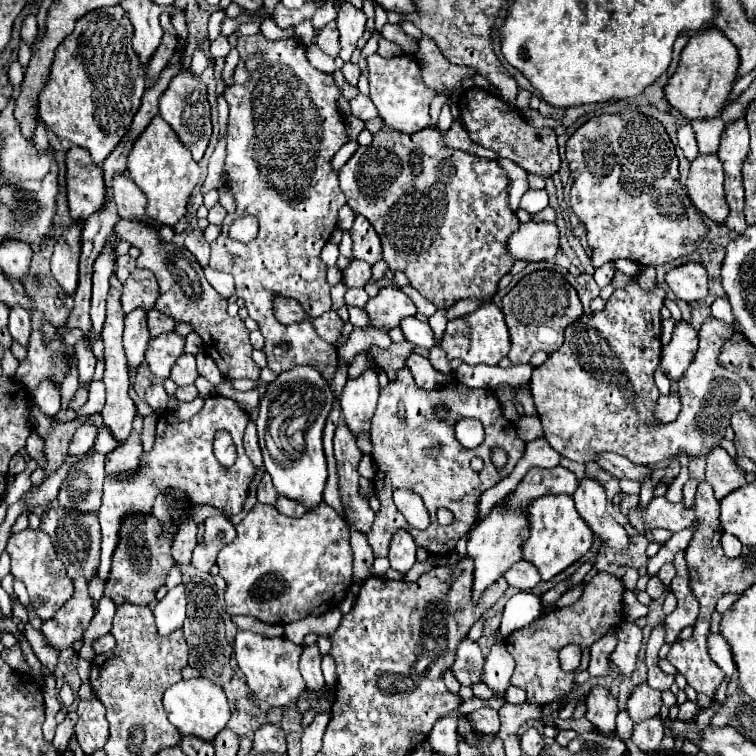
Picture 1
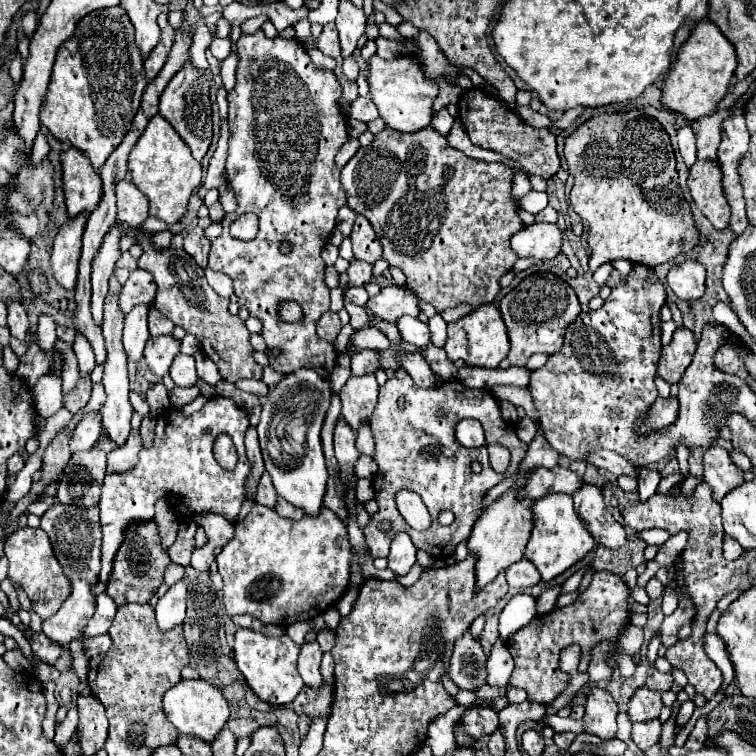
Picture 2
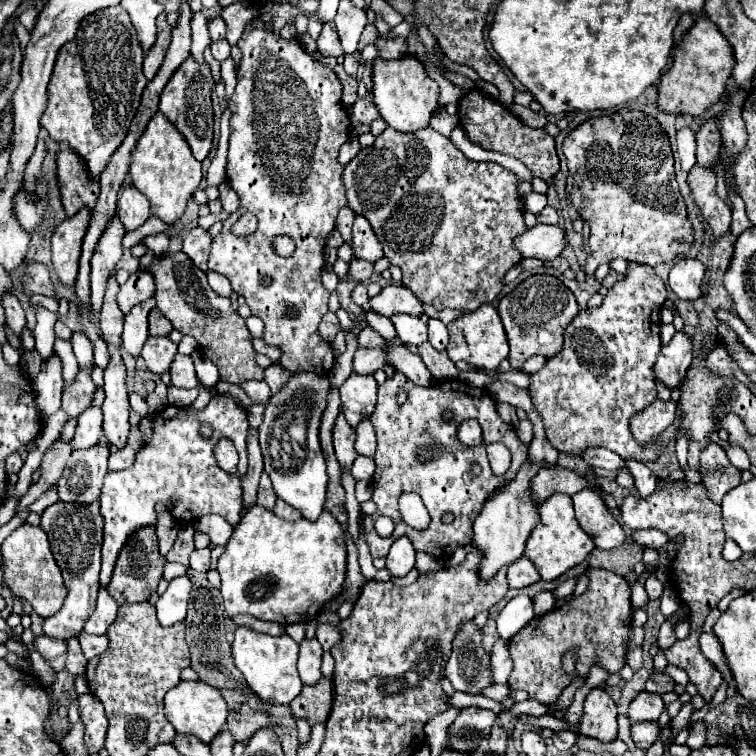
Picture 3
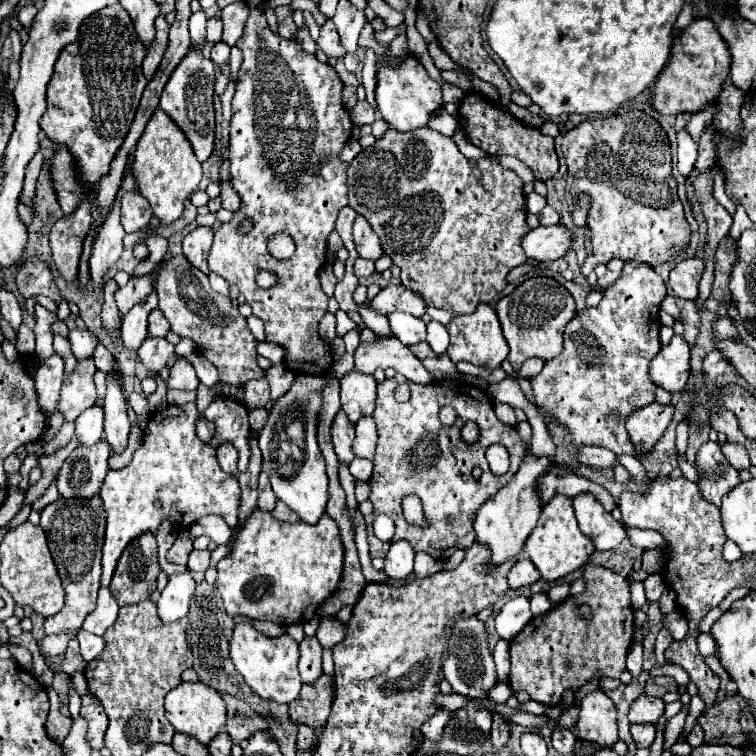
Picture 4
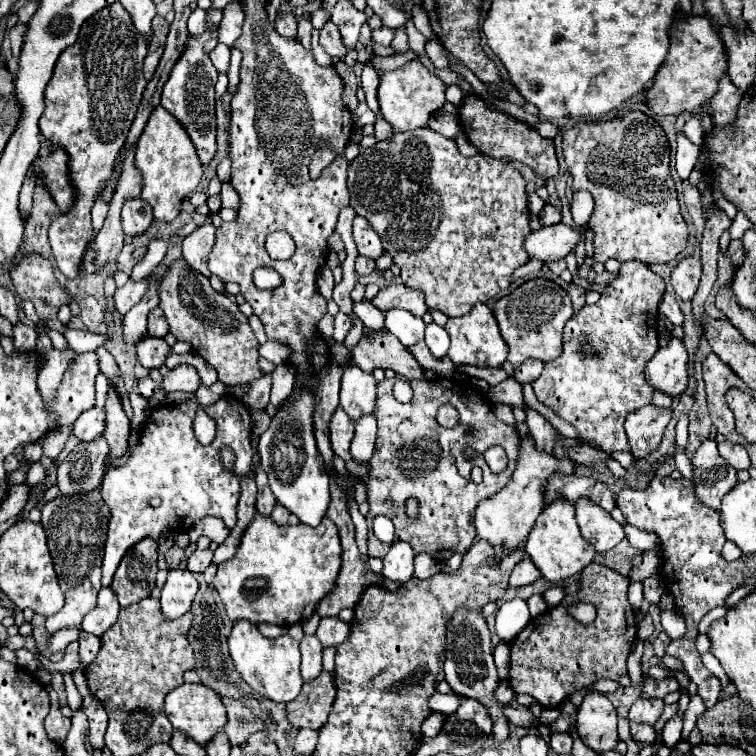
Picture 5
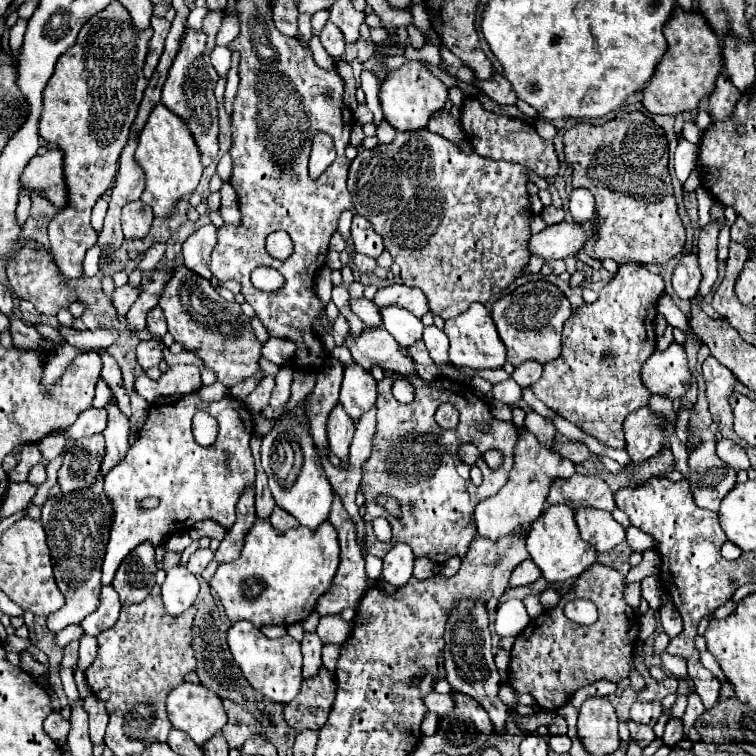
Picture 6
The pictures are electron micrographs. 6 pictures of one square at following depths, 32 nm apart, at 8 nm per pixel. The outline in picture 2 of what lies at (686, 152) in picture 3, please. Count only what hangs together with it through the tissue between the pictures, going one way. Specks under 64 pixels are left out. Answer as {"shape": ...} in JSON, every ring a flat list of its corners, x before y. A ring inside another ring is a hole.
{"shape":[[686,124,678,130,678,148,680,148,680,154,686,162,686,166,692,166,696,162,696,138,694,138,690,124]]}

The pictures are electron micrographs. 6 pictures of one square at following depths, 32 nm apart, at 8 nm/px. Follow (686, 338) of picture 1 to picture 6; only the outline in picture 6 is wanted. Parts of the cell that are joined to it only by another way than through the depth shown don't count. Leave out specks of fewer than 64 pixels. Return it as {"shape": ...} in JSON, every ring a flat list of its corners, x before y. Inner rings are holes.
{"shape":[[672,342,666,350,656,350,642,366,642,380,652,394,662,394,670,400,684,396,690,388,690,370,684,346]]}

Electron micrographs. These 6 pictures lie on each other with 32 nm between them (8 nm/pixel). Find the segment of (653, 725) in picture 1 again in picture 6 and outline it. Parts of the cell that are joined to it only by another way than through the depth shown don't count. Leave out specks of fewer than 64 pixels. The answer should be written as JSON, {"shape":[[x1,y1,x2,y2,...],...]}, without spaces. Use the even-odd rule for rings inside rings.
{"shape":[[628,722,628,726,630,726,630,736,632,736,632,740,640,746,640,748,644,748,644,746,648,746,652,740,656,740,656,734,654,734,654,730,652,728,648,728,648,726,644,726,644,724,636,724,636,722]]}

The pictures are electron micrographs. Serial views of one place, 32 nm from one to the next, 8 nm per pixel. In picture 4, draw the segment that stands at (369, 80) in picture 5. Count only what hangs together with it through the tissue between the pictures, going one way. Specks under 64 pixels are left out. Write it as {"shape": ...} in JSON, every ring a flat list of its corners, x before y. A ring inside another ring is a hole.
{"shape":[[369,48,366,51,366,56,363,61,362,69,362,85,366,92,366,100,368,103,377,110,375,101,375,87,376,87,376,62,378,60,377,55,373,49]]}

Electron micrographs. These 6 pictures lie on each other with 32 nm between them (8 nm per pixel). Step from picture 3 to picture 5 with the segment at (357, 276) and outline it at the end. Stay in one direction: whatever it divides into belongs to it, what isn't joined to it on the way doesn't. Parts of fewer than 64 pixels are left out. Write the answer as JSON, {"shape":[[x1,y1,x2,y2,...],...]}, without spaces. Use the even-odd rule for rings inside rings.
{"shape":[[358,256,358,258,356,258,356,274,358,274,358,276,368,276,368,274,372,274,374,270,376,270,374,260,368,260,368,258,364,258,364,256]]}

